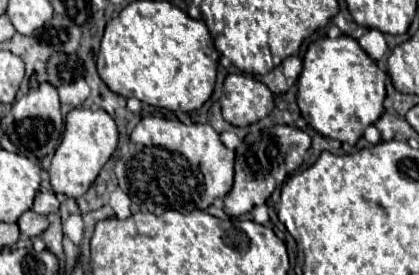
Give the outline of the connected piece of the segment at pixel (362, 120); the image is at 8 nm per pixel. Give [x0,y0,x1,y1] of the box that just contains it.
[297,35,387,143]

